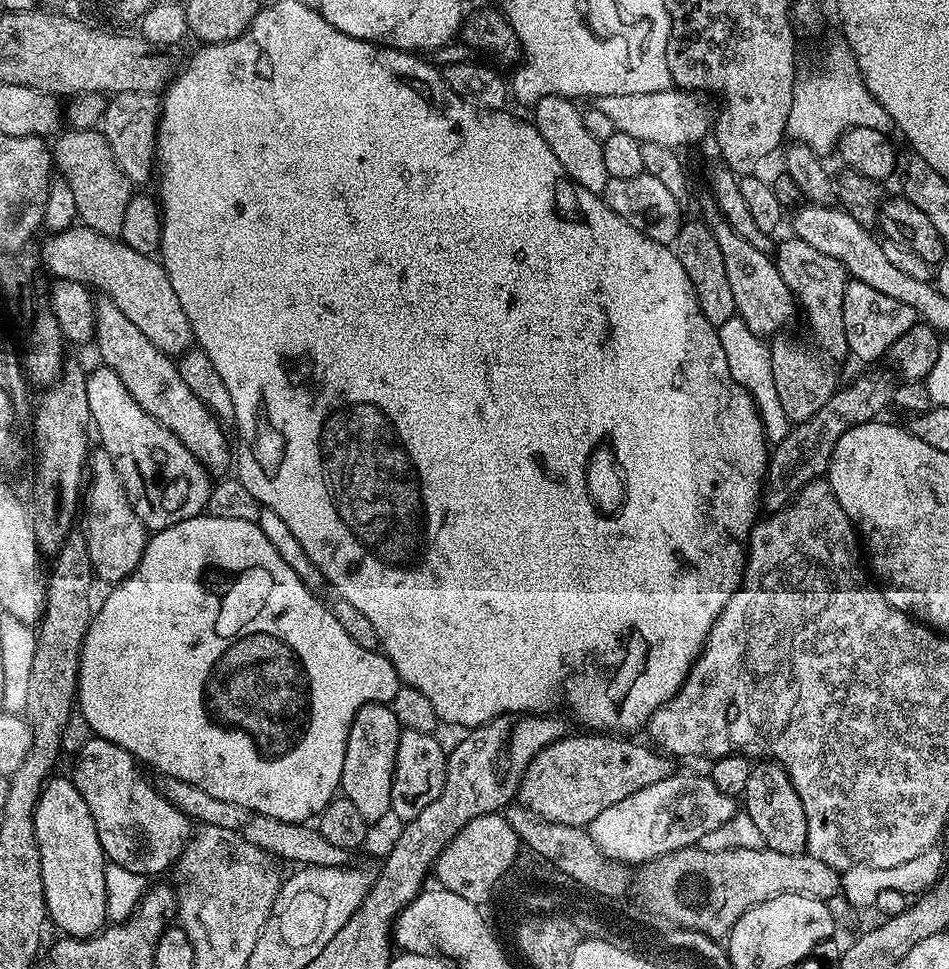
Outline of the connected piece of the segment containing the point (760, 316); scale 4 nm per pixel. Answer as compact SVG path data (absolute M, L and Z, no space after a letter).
M708 202L708 205L704 208L704 213L702 213L702 219L705 224L707 224L708 229L714 234L714 242L718 242L718 250L722 250L722 262L726 265L726 278L730 281L730 290L734 294L734 302L736 303L736 315L742 318L742 322L746 322L746 326L750 326L750 330L754 330L754 334L763 336L765 338L775 337L777 334L783 333L780 332L784 328L784 323L791 318L792 315L797 315L798 305L796 299L792 297L792 291L786 286L786 282L782 282L782 274L778 274L776 269L775 259L769 253L763 252L762 250L754 250L754 246L750 246L750 242L746 242L746 238L742 238L736 231L730 227L724 220L724 217L720 215L715 203Z

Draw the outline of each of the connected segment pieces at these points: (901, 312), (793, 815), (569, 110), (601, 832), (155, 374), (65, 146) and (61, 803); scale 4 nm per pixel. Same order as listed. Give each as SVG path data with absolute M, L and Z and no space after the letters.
M849 279L842 298L842 322L846 326L849 353L860 360L876 360L879 356L880 359L887 357L890 346L894 346L910 326L918 323L918 317L906 302L898 302L898 298L890 298L890 294L866 286L866 282Z
M764 758L753 763L742 797L742 808L754 821L754 826L758 826L764 847L778 850L778 854L798 854L807 849L806 810L802 810L802 798L798 798L798 790L794 790L784 767L775 760Z
M547 96L542 98L534 107L534 123L538 134L554 150L554 158L562 162L562 170L575 184L586 190L602 194L606 190L606 182L609 175L606 170L606 162L602 159L602 142L586 130L583 111L575 108L573 101L566 96Z
M711 775L704 776L667 776L654 786L646 786L622 802L614 802L602 813L592 819L590 831L594 842L610 860L619 860L625 865L642 866L655 856L664 856L679 848L699 845L710 830L718 830L738 811L733 797L722 794L714 786Z
M101 295L95 305L94 345L104 359L101 360L103 367L114 370L114 374L122 378L122 386L130 390L130 398L134 398L134 402L138 402L146 414L162 422L162 426L166 426L166 430L170 430L170 434L174 434L174 438L178 438L178 442L182 442L182 446L186 446L186 450L190 450L190 454L194 454L194 458L198 458L200 465L208 469L213 477L222 475L227 468L229 471L234 456L230 451L229 437L228 440L224 437L225 425L191 393L190 386L182 382L177 361L158 350L158 346L154 346L154 342L150 342L150 338L146 338L146 334L142 334L134 322L130 322L130 318L126 318L126 314L114 306L111 298Z
M90 128L68 130L57 135L55 140L54 168L66 182L70 182L79 223L90 230L98 230L103 236L119 237L126 206L134 197L134 185L114 162L114 154L103 131Z
M53 775L44 783L40 797L36 803L34 818L34 838L38 842L38 854L42 862L42 886L46 894L46 906L51 923L61 928L64 936L95 936L108 920L106 910L106 874L104 865L106 857L102 850L102 842L98 842L98 830L94 826L94 818L90 814L90 806L86 806L86 798L78 794L78 786L67 775Z

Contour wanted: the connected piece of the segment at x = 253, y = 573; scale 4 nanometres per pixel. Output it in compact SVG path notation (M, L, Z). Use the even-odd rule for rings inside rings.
M236 514L230 518L208 515L191 516L161 532L152 532L135 570L115 585L101 604L99 601L86 630L80 655L78 712L88 723L89 733L93 737L122 746L122 750L136 757L141 765L149 769L157 768L157 773L182 778L182 782L190 782L206 790L206 794L214 794L214 798L238 802L238 806L250 806L250 810L258 810L258 814L266 814L282 822L308 822L311 816L312 819L319 817L324 807L337 795L342 778L342 762L346 758L346 738L350 734L354 714L358 714L364 704L391 705L392 696L398 694L402 681L383 652L358 646L358 642L346 634L338 618L334 618L331 607L327 603L324 605L316 597L319 595L307 588L302 578L298 578L298 574L294 574L294 570L282 562L278 550L274 550L259 523L239 520ZM207 568L221 568L236 579L232 584L232 596L219 596L206 585L200 584L200 572Z

